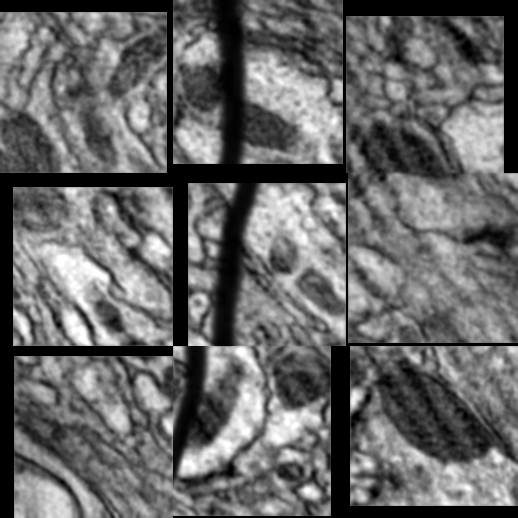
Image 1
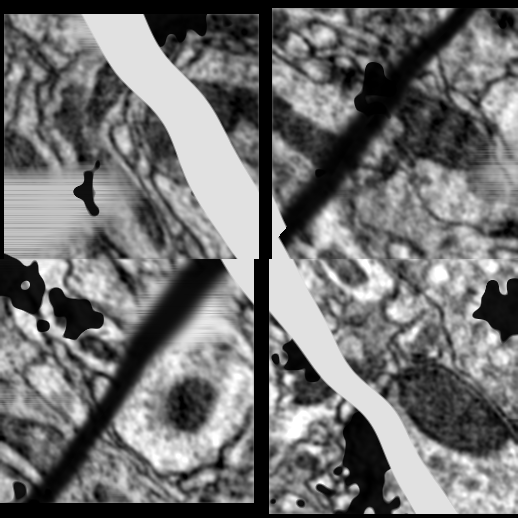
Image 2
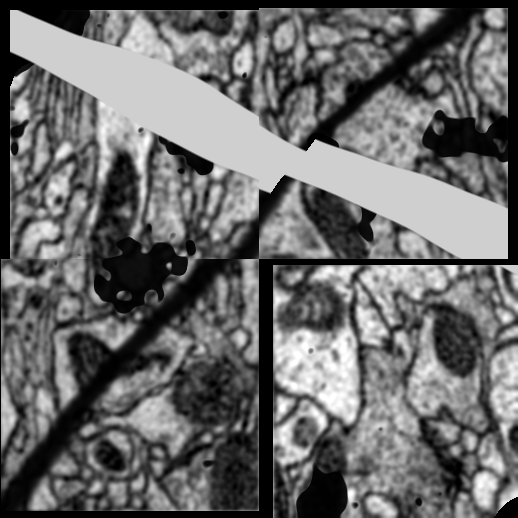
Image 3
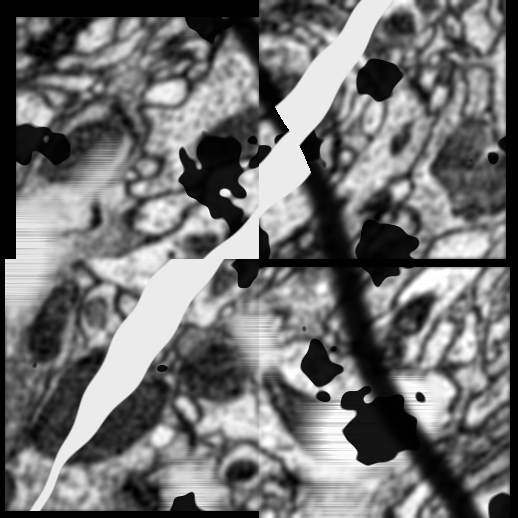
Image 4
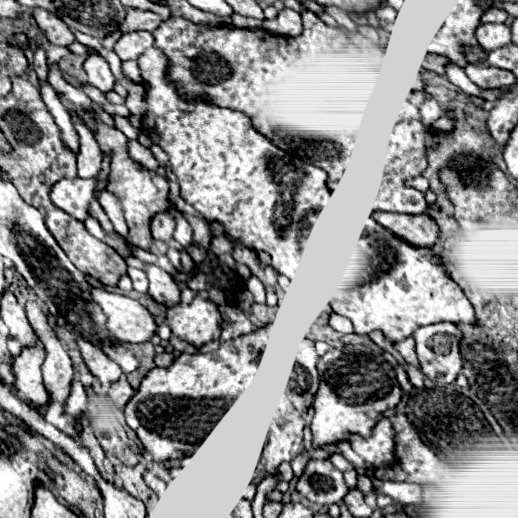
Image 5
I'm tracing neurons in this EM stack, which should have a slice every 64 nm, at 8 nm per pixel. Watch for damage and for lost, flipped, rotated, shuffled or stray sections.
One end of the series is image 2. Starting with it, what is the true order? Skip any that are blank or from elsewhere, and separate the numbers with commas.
2, 1, 4, 3, 5

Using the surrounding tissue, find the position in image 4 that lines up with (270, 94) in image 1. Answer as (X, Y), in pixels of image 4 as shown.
(241, 96)

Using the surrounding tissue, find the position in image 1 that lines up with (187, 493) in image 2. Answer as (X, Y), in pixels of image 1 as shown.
(197, 498)

